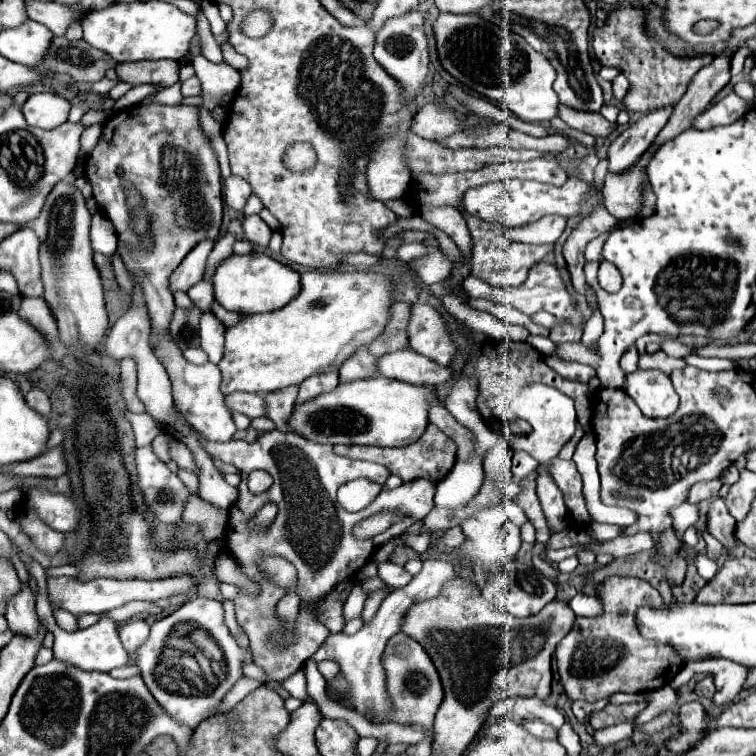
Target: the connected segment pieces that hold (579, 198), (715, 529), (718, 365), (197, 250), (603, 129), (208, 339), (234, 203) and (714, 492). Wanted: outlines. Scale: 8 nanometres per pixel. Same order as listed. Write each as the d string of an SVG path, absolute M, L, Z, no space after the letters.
M568 178L562 187L549 184L542 184L533 180L504 180L504 182L490 182L478 188L470 188L462 198L462 210L466 208L468 214L488 220L488 222L498 222L502 226L526 226L542 216L558 214L564 216L566 220L584 214L584 195L589 189L589 184L575 178Z
M722 498L714 500L708 510L708 532L720 540L726 548L734 548L738 544L734 532L736 532L736 520L730 516L726 504Z
M690 354L684 358L686 364L692 364L692 366L698 366L698 368L706 368L707 371L721 371L736 368L735 362L728 359L715 359L711 357L696 356L696 354Z
M204 240L204 242L198 242L188 252L188 256L180 262L180 266L170 276L170 290L172 292L178 292L178 290L186 292L188 288L192 288L196 282L202 280L204 268L206 268L206 258L208 258L212 246L214 246L212 240Z
M560 106L560 114L558 114L570 128L592 134L592 136L602 136L608 138L618 124L610 124L602 114L590 114L590 112L578 112L572 108L564 108Z
M206 312L200 320L200 338L202 338L202 350L208 354L210 362L218 364L224 356L224 332L226 328L212 316L212 312Z
M232 174L230 178L224 180L224 198L226 198L226 204L230 208L242 212L246 200L250 198L250 194L252 194L252 188L244 178Z
M712 480L712 482L700 482L700 484L692 486L690 496L688 496L688 502L698 504L698 502L702 502L702 500L716 498L716 496L718 496L720 486L722 486L722 482L720 482L720 480Z

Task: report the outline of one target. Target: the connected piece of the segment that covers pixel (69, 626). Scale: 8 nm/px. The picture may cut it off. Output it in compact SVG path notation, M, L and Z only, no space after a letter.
M56 610L54 612L54 618L56 618L56 624L62 626L66 632L76 632L78 630L78 622L76 622L76 616L72 616L70 612L64 612L64 610Z

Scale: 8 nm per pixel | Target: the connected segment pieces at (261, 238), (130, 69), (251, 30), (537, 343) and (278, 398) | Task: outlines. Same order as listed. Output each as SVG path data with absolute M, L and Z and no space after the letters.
M246 216L244 218L244 234L252 244L258 246L268 246L272 230L268 228L268 224L260 218L260 216Z
M156 60L140 64L118 64L116 74L122 82L138 84L160 84L172 86L178 82L178 62L176 60Z
M255 10L245 19L242 31L251 38L260 38L266 35L272 27L272 19L267 12Z
M528 336L528 340L534 349L538 350L544 355L551 355L556 350L556 344L550 340L550 338L544 338L544 336Z
M288 386L284 390L278 390L278 392L270 392L266 394L266 404L268 404L268 418L276 422L276 428L278 430L290 430L288 428L288 416L292 414L292 408L294 408L294 402L296 402L296 396L298 396L298 386Z

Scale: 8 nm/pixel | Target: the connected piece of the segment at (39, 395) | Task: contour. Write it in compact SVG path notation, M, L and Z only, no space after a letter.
M30 390L26 394L26 402L32 410L36 410L40 416L48 416L50 414L50 400L46 396L46 392L42 390Z

